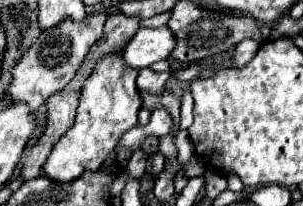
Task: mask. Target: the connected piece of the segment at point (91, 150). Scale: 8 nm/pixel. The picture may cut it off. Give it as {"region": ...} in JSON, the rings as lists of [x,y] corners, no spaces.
{"region":[[[104,57],[98,61],[92,77],[82,87],[80,105],[76,111],[74,125],[58,139],[50,157],[44,165],[44,175],[54,183],[70,183],[76,181],[84,171],[98,171],[106,155],[116,147],[118,139],[132,127],[138,125],[138,111],[142,107],[142,99],[136,87],[136,69],[126,69],[122,65],[122,57]]]}

